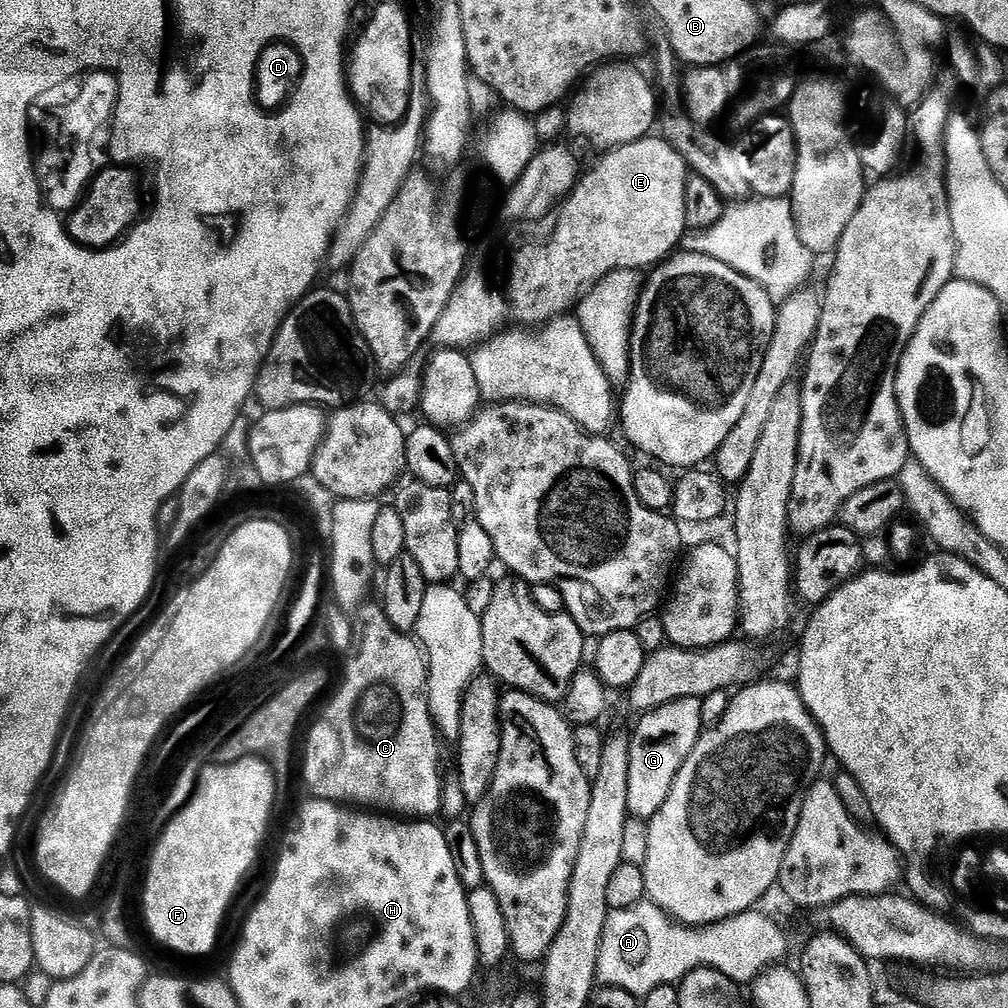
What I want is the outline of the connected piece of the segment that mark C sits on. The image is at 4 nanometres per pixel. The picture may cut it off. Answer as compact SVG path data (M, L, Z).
M368 612L368 632L364 632L364 648L360 648L360 660L352 665L352 672L343 669L344 685L336 692L336 697L324 708L320 721L308 732L308 749L304 752L304 780L308 783L311 795L317 800L330 800L341 806L359 806L364 810L379 810L396 818L432 818L442 808L442 775L440 776L441 737L433 724L428 708L428 669L429 662L425 651L409 633L400 632L381 612Z

